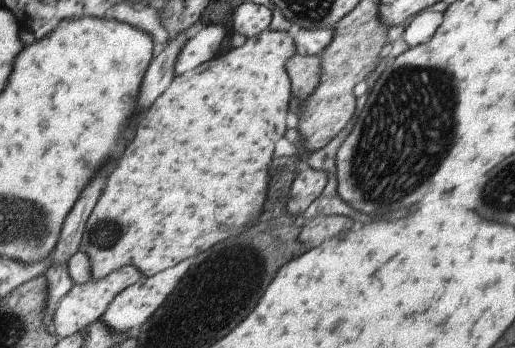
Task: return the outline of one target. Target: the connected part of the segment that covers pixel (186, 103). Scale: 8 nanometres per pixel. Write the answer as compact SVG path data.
M267 29L256 35L247 38L244 45L237 48L231 48L225 55L211 59L203 65L199 65L193 71L187 71L183 75L177 75L167 87L167 91L161 93L153 102L153 105L144 111L139 119L137 131L133 141L127 145L125 153L121 153L121 157L115 161L115 167L111 171L111 177L107 179L107 185L103 189L103 195L93 211L93 215L89 217L83 239L79 243L79 250L89 255L91 259L91 278L93 280L107 277L109 273L126 265L134 265L143 273L144 277L151 277L164 269L173 267L177 263L181 263L183 259L195 257L207 249L211 249L213 245L239 235L241 231L245 231L249 225L253 225L253 217L257 221L259 213L265 211L269 187L267 187L267 167L273 155L273 147L275 141L286 137L287 113L289 112L291 95L291 80L287 73L287 61L297 54L295 41L285 31L273 31Z

